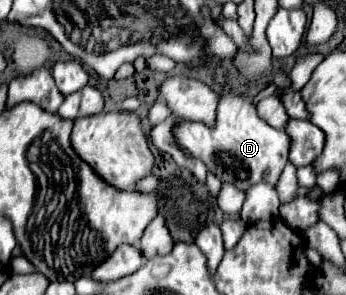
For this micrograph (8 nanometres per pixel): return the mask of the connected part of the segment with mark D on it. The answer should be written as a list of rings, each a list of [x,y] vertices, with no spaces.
[[[228,92],[220,96],[216,128],[206,128],[202,122],[178,122],[176,140],[192,156],[198,156],[210,172],[222,182],[232,182],[240,190],[248,190],[258,182],[266,182],[276,188],[278,178],[288,164],[290,136],[266,124],[258,114],[256,106],[240,94]]]

